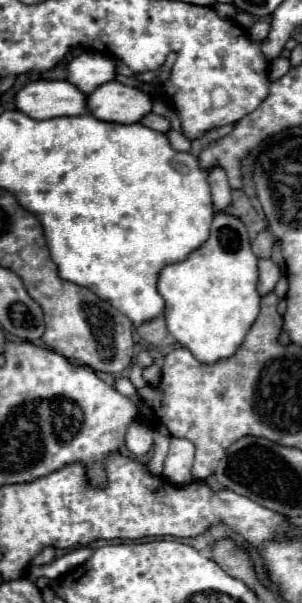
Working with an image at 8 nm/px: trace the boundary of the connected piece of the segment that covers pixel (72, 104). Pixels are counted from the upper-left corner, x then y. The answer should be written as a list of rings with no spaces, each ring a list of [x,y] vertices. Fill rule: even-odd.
[[[32,81],[16,93],[16,107],[32,119],[88,113],[88,95],[68,81]]]

